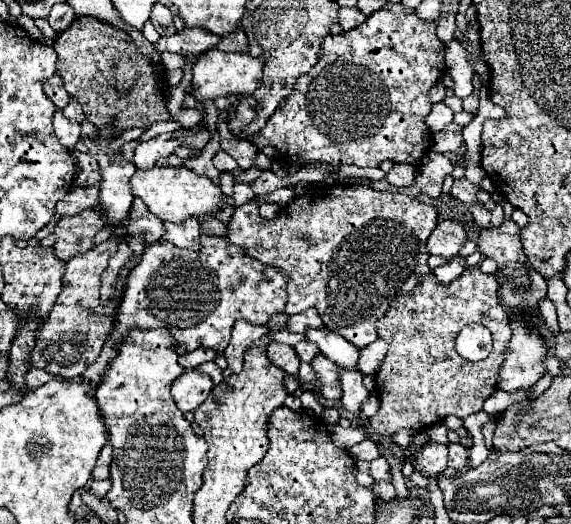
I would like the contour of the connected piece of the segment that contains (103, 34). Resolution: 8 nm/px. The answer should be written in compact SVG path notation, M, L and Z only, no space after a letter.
M77 17L69 29L55 37L53 49L57 53L57 73L63 77L67 93L81 103L87 121L93 125L117 119L115 129L127 131L131 127L149 129L151 123L169 119L165 111L167 87L125 31L95 17Z

